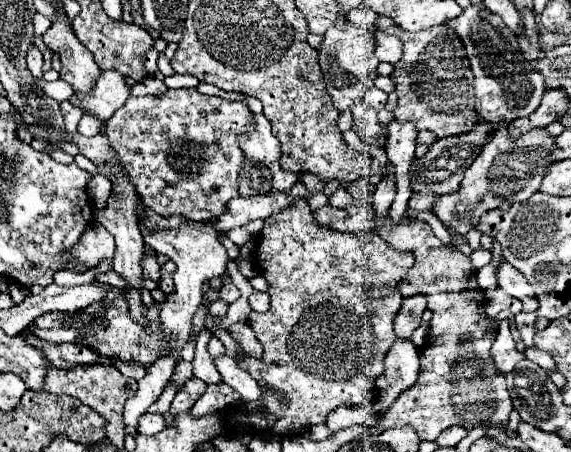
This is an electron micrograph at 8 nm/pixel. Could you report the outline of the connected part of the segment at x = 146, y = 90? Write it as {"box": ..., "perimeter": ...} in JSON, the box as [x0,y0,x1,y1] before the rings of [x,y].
{"box":[131,76,167,96],"perimeter":[[[147,76],[143,82],[131,86],[131,96],[161,96],[167,92],[167,86],[155,76]]]}

